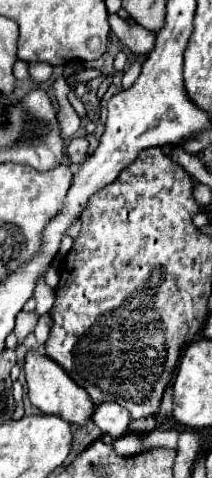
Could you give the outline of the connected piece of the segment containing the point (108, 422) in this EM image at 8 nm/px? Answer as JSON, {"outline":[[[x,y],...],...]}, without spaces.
{"outline":[[[99,404],[93,412],[93,422],[111,438],[123,438],[131,432],[131,414],[121,404]]]}

